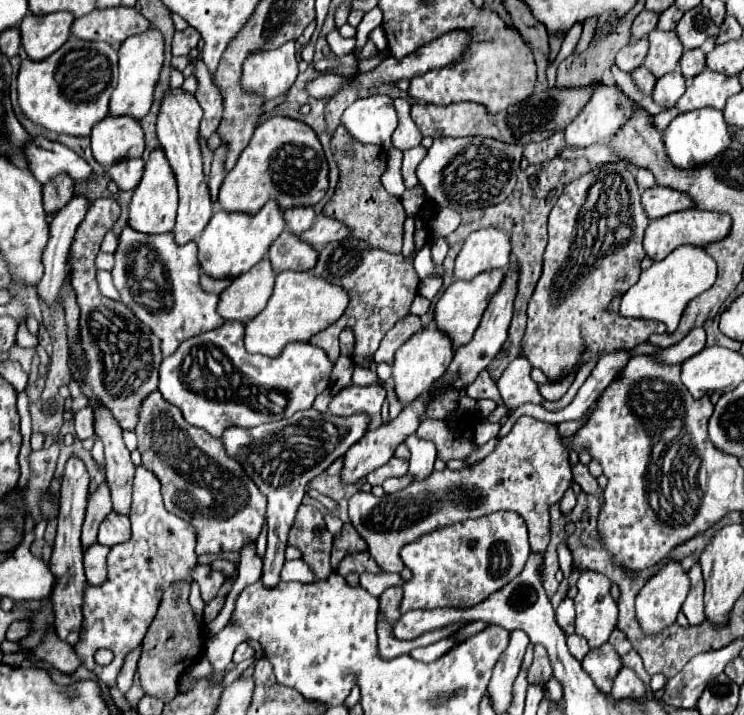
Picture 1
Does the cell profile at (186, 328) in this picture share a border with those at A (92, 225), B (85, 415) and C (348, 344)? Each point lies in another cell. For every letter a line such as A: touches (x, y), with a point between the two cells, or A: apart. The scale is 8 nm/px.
A: touches (145, 324)
B: apart
C: apart

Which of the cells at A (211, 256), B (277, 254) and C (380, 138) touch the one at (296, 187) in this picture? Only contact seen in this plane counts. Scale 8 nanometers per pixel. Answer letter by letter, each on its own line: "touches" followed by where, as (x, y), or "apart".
A: touches (257, 211)
B: apart
C: apart

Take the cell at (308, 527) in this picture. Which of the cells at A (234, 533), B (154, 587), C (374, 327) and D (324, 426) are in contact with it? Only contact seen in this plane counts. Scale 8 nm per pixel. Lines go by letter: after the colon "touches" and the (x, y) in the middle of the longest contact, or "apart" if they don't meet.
A: apart
B: apart
C: apart
D: touches (292, 524)

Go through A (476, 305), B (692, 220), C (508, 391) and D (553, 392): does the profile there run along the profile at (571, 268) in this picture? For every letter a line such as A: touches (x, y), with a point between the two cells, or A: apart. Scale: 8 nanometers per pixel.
A: apart
B: touches (643, 237)
C: touches (526, 359)
D: touches (564, 378)

